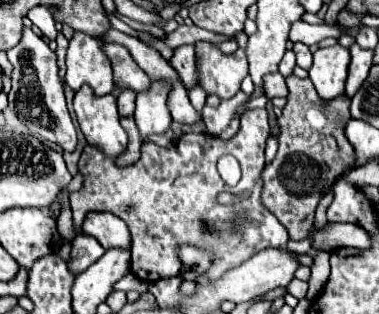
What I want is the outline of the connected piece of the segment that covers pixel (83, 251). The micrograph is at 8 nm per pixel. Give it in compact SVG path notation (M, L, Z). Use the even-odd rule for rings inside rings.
M79 233L73 239L69 269L77 275L77 273L85 271L91 263L95 263L103 253L105 253L105 249L103 249L103 245L99 245L99 241L95 241L95 237L91 237L87 233Z

